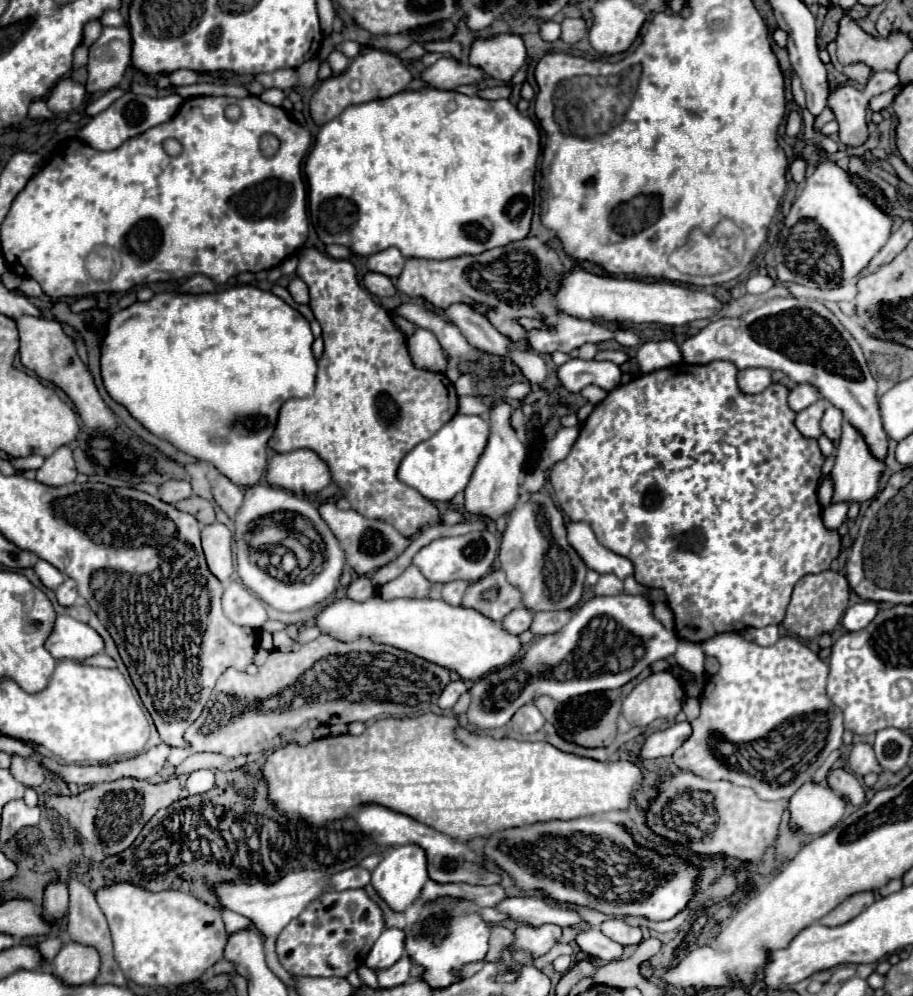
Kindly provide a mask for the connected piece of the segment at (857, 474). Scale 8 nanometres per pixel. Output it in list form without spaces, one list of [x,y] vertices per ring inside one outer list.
[[[849,421],[843,423],[843,435],[835,453],[835,467],[831,471],[833,479],[835,479],[835,495],[833,495],[833,503],[835,501],[867,501],[873,499],[879,491],[879,481],[881,475],[885,473],[887,465],[885,461],[877,461],[877,457],[873,457],[873,453],[869,453],[869,445],[865,445],[865,441],[861,441],[861,433],[857,433],[857,429],[853,429],[853,425],[849,425]]]

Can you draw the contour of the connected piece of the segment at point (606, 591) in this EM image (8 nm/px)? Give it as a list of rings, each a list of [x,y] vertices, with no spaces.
[[[599,575],[597,585],[593,587],[595,595],[621,595],[623,593],[623,581],[615,575]]]

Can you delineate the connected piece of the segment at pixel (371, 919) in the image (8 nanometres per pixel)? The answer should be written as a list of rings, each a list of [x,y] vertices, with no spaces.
[[[363,889],[327,891],[279,933],[277,957],[293,977],[347,977],[363,965],[383,927],[379,905]]]

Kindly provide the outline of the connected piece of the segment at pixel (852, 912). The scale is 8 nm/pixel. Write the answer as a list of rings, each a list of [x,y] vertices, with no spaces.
[[[871,891],[851,895],[847,901],[843,901],[841,905],[837,905],[831,913],[827,913],[825,917],[821,917],[819,923],[821,923],[821,925],[827,925],[827,927],[843,925],[845,921],[851,921],[851,919],[857,917],[861,911],[865,911],[873,901],[875,901],[875,897],[873,897]]]

